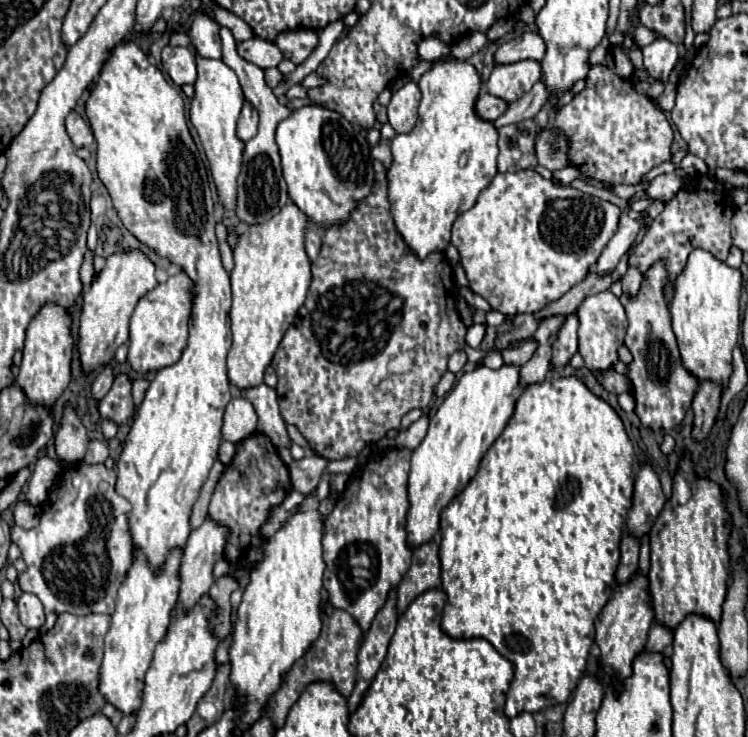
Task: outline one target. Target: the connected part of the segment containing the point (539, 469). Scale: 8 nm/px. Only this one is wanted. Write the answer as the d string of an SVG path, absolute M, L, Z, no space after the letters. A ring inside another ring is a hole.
M576 376L548 378L542 384L530 384L516 402L514 416L500 434L500 438L482 456L476 476L464 490L444 508L440 516L440 562L442 562L442 588L448 596L442 616L442 630L452 638L486 638L504 658L514 664L514 680L506 695L504 714L509 719L521 712L538 712L542 708L568 702L572 690L582 680L594 644L594 620L610 598L614 572L620 563L620 540L632 506L634 490L634 448L624 430L620 416L602 398L594 396Z

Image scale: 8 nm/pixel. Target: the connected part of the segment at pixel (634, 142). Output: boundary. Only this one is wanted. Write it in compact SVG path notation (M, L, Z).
M610 46L604 62L588 70L586 88L562 106L552 122L560 136L568 136L572 166L586 178L612 186L638 184L654 166L672 158L672 126L652 98L634 90L632 74L634 64L628 54L618 50L618 46Z

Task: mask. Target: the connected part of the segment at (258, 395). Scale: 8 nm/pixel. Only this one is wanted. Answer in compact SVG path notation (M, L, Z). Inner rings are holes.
M260 384L256 388L246 388L244 398L256 408L258 414L258 428L256 432L266 434L274 446L290 446L290 438L286 432L286 424L280 416L278 410L278 400L276 400L276 390Z

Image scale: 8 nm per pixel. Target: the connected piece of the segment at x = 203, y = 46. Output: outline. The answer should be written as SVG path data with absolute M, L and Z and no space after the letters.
M202 12L196 14L190 28L190 38L198 56L216 58L216 60L222 58L222 42L218 36L218 24L206 14Z

